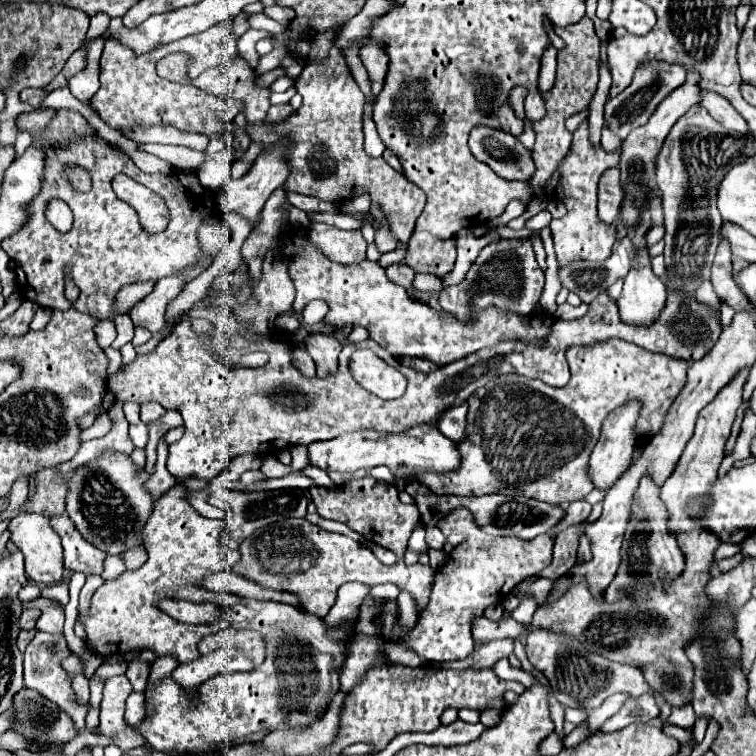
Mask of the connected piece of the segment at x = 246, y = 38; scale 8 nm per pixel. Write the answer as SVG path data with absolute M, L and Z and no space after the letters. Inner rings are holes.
M248 29L240 39L238 39L238 53L242 59L248 61L248 65L254 69L258 65L260 55L256 53L256 41L268 37L266 31L256 31L256 29Z

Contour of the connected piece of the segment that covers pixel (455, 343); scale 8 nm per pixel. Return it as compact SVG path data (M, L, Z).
M292 229L292 241L294 243L294 257L288 257L288 275L294 281L296 287L296 299L292 303L292 313L300 313L304 305L312 299L322 299L328 303L328 313L324 317L326 325L332 325L334 329L344 327L356 327L362 325L368 329L370 339L374 339L380 347L384 347L394 357L422 357L438 365L452 363L456 359L462 359L478 349L492 347L494 343L502 339L526 339L540 343L550 325L552 317L546 313L540 315L526 315L518 317L506 311L494 311L494 307L488 307L480 311L476 325L460 323L450 313L440 315L434 309L430 309L426 303L412 299L404 287L390 281L384 273L384 269L376 261L362 261L362 263L350 263L342 265L336 261L330 261L312 241L308 235L304 235L304 229Z

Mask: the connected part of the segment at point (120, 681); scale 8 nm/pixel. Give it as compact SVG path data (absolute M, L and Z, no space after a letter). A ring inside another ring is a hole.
M125 675L114 676L104 683L104 699L100 707L100 731L104 735L112 735L114 743L124 749L144 743L144 737L124 723L126 700L132 691Z

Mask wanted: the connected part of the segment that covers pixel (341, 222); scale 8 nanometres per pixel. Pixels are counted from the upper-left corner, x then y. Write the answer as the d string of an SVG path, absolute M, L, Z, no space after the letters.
M320 213L320 223L336 225L340 229L360 229L360 221L344 213Z

